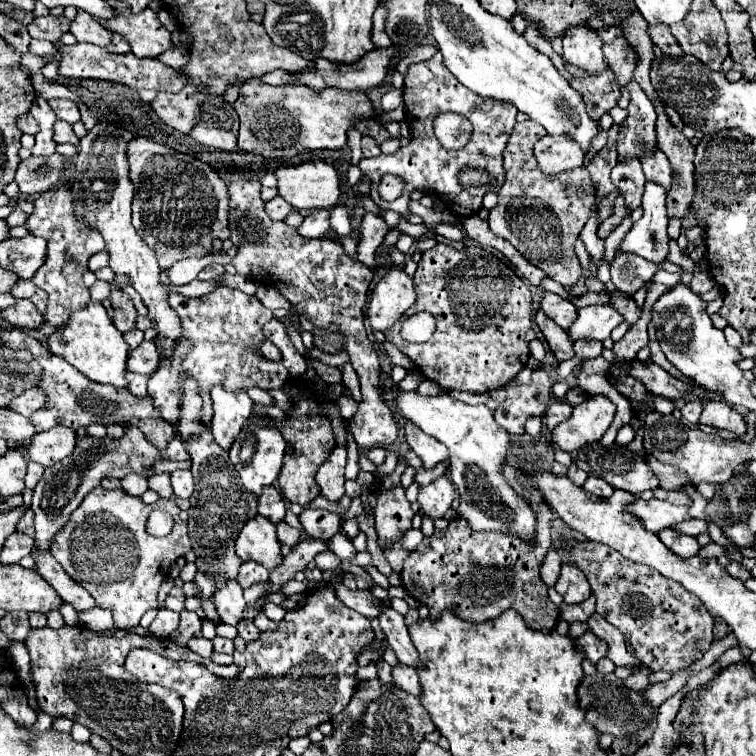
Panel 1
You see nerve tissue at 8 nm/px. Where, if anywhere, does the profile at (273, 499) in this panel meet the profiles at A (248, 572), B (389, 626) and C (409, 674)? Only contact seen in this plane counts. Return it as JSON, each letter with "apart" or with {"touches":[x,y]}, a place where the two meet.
{"A":"apart","B":"apart","C":"apart"}

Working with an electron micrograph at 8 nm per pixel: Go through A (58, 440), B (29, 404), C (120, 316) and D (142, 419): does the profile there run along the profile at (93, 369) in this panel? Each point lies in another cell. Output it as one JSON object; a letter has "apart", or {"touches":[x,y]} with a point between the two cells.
{"A":"apart","B":"apart","C":{"touches":[116,327]},"D":{"touches":[81,372]}}

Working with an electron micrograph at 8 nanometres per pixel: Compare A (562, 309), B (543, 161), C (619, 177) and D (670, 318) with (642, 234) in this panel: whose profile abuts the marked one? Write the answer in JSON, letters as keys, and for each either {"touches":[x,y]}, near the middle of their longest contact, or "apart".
{"A":"apart","B":"apart","C":{"touches":[642,193]},"D":"apart"}

